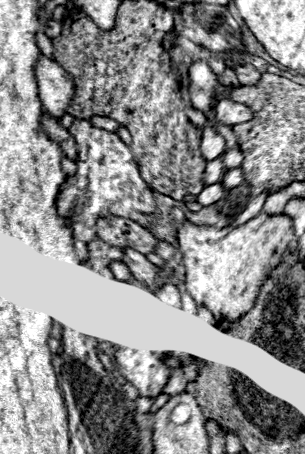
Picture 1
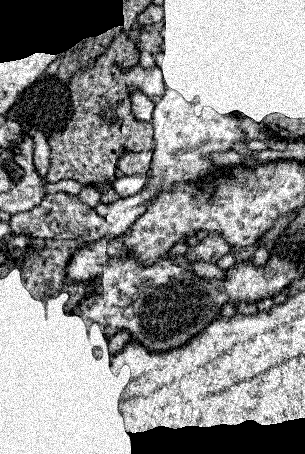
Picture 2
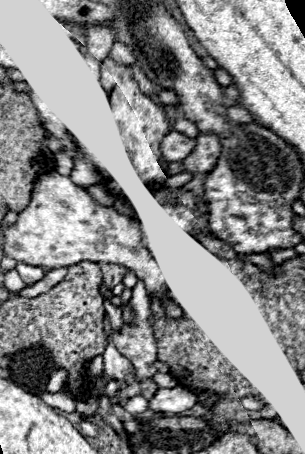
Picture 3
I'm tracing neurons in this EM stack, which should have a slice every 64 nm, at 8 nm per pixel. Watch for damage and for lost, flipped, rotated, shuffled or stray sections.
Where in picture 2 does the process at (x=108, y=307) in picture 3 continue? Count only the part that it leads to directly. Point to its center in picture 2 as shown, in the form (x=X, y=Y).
(x=90, y=195)

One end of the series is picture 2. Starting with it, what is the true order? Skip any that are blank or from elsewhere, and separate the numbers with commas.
2, 3, 1

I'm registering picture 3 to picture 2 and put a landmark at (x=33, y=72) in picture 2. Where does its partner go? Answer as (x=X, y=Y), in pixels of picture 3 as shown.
(x=8, y=386)

